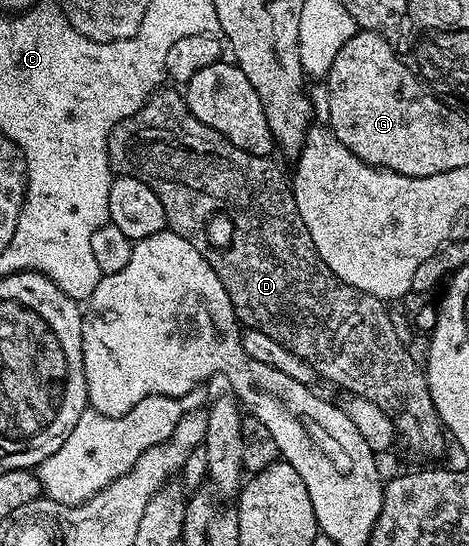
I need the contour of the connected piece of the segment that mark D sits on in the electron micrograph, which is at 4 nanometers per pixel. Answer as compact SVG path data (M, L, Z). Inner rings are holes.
M159 89L154 92L153 95L150 96L149 99L146 100L146 103L142 108L136 112L134 115L128 117L127 119L124 119L120 121L119 123L115 124L115 126L110 131L109 138L106 139L106 156L110 158L110 169L111 172L115 176L120 175L127 175L128 177L136 177L140 181L144 181L148 184L148 186L155 191L158 196L160 197L160 201L164 205L164 209L166 210L166 222L169 224L171 228L174 229L181 229L183 232L191 233L190 231L194 231L203 226L205 224L206 220L210 218L211 215L215 214L215 212L219 211L222 213L225 213L230 216L230 220L232 221L232 225L234 226L234 232L232 233L232 241L230 244L228 244L225 249L224 253L221 250L215 249L210 246L209 243L206 242L205 238L198 237L193 240L194 248L200 252L202 256L205 257L205 259L210 262L212 265L212 269L216 269L216 277L220 277L220 281L224 285L224 289L228 293L228 297L230 298L230 304L234 307L234 314L239 322L239 324L245 325L246 327L251 327L252 329L260 329L260 333L268 333L268 337L272 337L272 341L280 341L280 345L284 345L284 349L288 349L292 353L296 353L296 357L300 357L312 370L314 370L315 376L321 377L322 375L324 378L327 379L330 383L335 383L338 387L343 387L344 391L346 393L349 393L351 395L356 396L362 396L366 398L368 401L372 401L375 403L375 405L379 406L380 409L387 412L389 416L393 418L394 422L394 430L396 432L397 438L399 440L406 442L408 446L411 447L412 450L415 451L418 455L438 455L441 453L442 450L445 449L446 443L448 444L448 435L447 432L444 430L442 426L442 420L438 417L438 410L434 408L434 402L432 401L432 397L430 396L430 390L428 389L428 381L426 380L426 373L423 367L423 364L421 362L418 363L416 360L414 360L414 355L410 351L406 351L406 347L404 344L402 344L402 339L400 336L398 336L398 331L396 328L394 328L394 323L392 320L390 320L390 315L388 312L386 312L387 304L383 302L381 299L377 299L376 297L372 297L368 293L364 293L360 289L356 289L352 285L348 285L344 281L340 281L340 277L336 277L336 273L332 273L332 269L328 269L328 265L324 265L324 261L320 257L320 253L316 253L316 245L312 245L312 237L308 233L308 229L304 225L304 221L300 217L300 213L296 209L296 201L294 200L294 192L292 190L291 184L288 182L288 175L286 172L286 175L284 172L281 171L280 168L277 167L276 164L273 163L273 158L264 156L264 155L249 155L248 152L246 152L244 149L240 149L236 145L232 145L229 143L229 141L222 136L220 133L216 133L214 129L209 127L208 125L204 125L200 121L196 121L196 117L192 117L192 113L189 109L186 107L186 101L185 98L181 94L178 95L174 91L166 91L167 89Z

